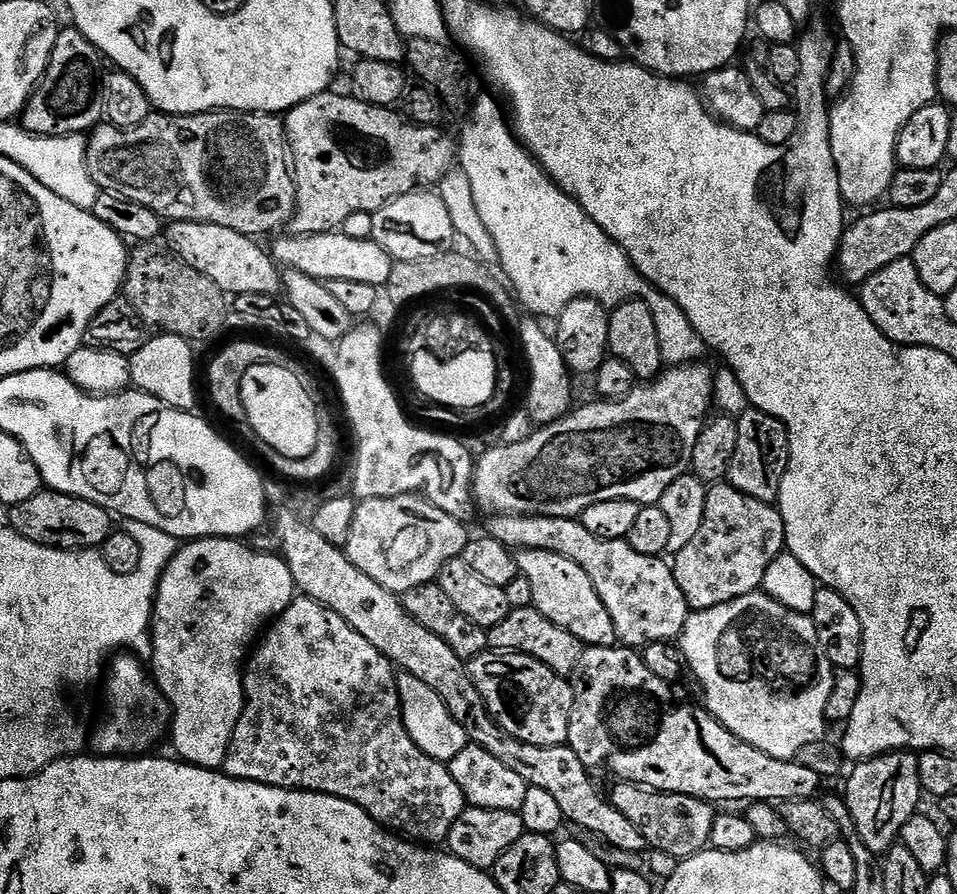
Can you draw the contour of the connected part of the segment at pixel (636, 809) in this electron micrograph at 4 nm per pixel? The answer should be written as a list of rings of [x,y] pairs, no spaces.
[[[627,782],[613,783],[610,799],[618,814],[623,814],[629,822],[634,822],[638,826],[645,845],[649,849],[657,848],[660,852],[665,852],[668,856],[673,856],[673,861],[679,862],[687,860],[689,856],[697,856],[700,852],[709,847],[712,839],[712,824],[716,821],[718,812],[709,801],[699,800],[686,794],[674,794],[673,792],[657,792],[646,790],[642,784],[629,784]]]

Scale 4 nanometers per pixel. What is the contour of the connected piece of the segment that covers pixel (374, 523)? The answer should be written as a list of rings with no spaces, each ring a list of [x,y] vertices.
[[[420,494],[376,497],[373,500],[361,499],[356,505],[346,551],[350,562],[354,562],[354,566],[358,566],[362,574],[370,574],[370,578],[374,578],[378,586],[386,586],[386,590],[403,594],[414,590],[414,586],[433,583],[447,564],[463,557],[464,547],[468,545],[470,533],[459,524],[460,522],[450,513],[436,509],[431,501]]]

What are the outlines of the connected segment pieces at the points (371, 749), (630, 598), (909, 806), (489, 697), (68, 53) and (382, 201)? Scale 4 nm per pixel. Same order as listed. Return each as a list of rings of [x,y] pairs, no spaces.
[[[303,594],[297,595],[292,605],[281,616],[276,617],[247,661],[244,673],[244,713],[234,730],[234,738],[228,747],[228,757],[224,759],[222,769],[224,775],[232,777],[233,780],[268,784],[271,788],[291,788],[302,792],[321,792],[327,796],[337,796],[354,802],[359,808],[366,810],[368,817],[376,821],[381,828],[393,834],[399,834],[409,842],[415,842],[421,846],[443,845],[450,834],[450,826],[458,822],[458,818],[466,807],[462,786],[454,782],[447,763],[430,758],[416,745],[414,738],[410,738],[406,730],[404,711],[400,705],[400,695],[396,685],[397,675],[397,669],[392,663],[378,650],[374,650],[374,646],[370,646],[370,642],[366,642],[366,638],[362,638],[362,634],[358,634],[358,630],[354,630],[350,622],[338,618],[334,610],[322,606],[317,600],[312,600]]]
[[[509,516],[496,518],[490,534],[507,548],[544,548],[557,552],[582,566],[598,590],[598,598],[610,610],[614,618],[617,641],[633,650],[643,650],[656,640],[675,641],[684,630],[690,609],[678,582],[672,573],[672,565],[659,556],[638,554],[628,545],[627,539],[599,540],[579,519],[559,520],[549,516]]]
[[[911,751],[886,752],[873,760],[861,760],[848,776],[848,789],[842,792],[844,804],[852,819],[855,839],[861,840],[871,852],[889,852],[900,839],[900,828],[917,815],[922,797],[919,762]]]
[[[495,650],[475,656],[467,670],[478,694],[482,694],[488,713],[503,732],[530,746],[558,748],[567,745],[576,689],[565,677],[554,674],[550,666],[521,652]]]
[[[75,26],[65,27],[52,51],[52,60],[48,63],[46,80],[47,83],[52,83],[52,89],[48,96],[43,90],[37,91],[34,99],[27,105],[28,131],[35,132],[38,136],[91,133],[105,119],[100,63],[100,51]]]
[[[355,95],[315,96],[294,106],[283,117],[288,133],[290,163],[296,177],[295,231],[300,234],[330,232],[347,225],[361,214],[371,214],[384,208],[391,200],[417,190],[439,185],[453,171],[458,160],[458,144],[439,127],[414,124],[392,108],[367,104]]]

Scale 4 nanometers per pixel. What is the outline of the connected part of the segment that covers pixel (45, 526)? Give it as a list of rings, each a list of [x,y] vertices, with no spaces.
[[[41,490],[34,498],[11,509],[13,532],[22,534],[30,542],[38,542],[47,548],[65,550],[99,549],[114,531],[113,513],[94,502],[86,502],[77,496],[51,490]]]

